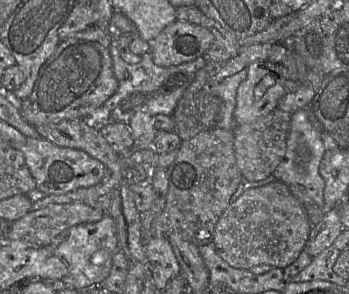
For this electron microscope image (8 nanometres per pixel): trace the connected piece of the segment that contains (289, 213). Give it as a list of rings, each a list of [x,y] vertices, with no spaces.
[[[274,181],[248,189],[235,202],[231,202],[216,223],[212,242],[219,256],[234,268],[249,269],[261,264],[284,268],[292,264],[305,248],[312,227],[306,209],[288,186],[281,181]]]

